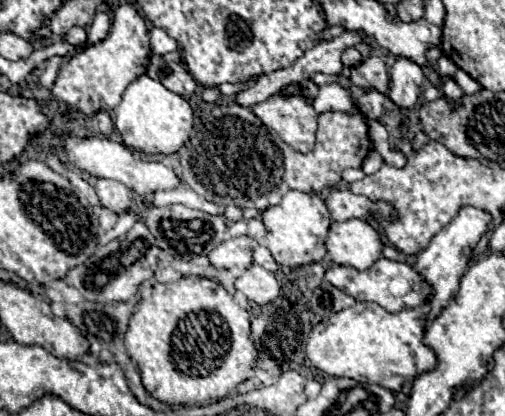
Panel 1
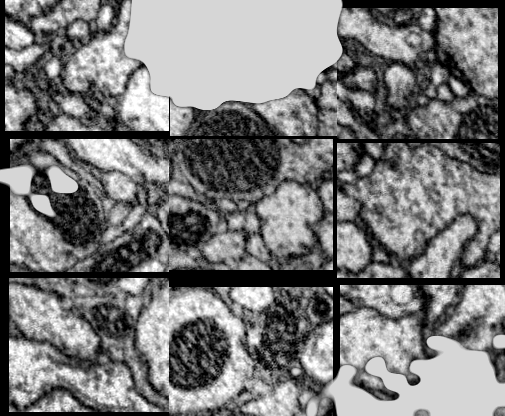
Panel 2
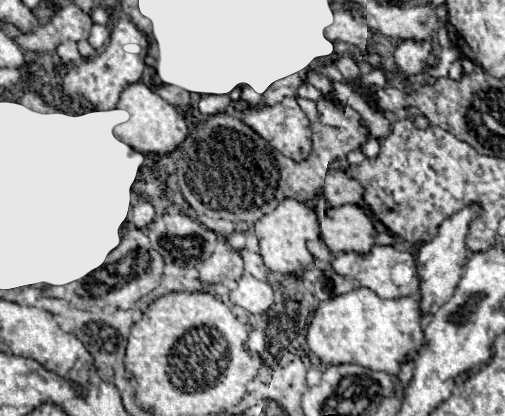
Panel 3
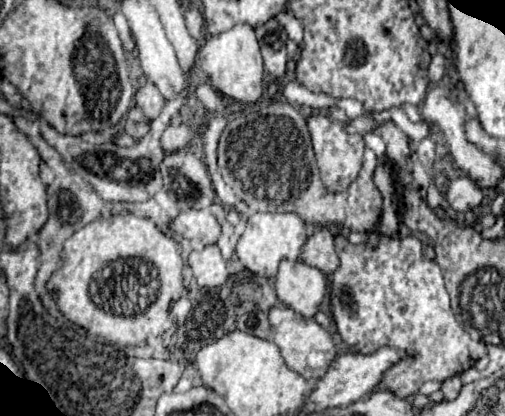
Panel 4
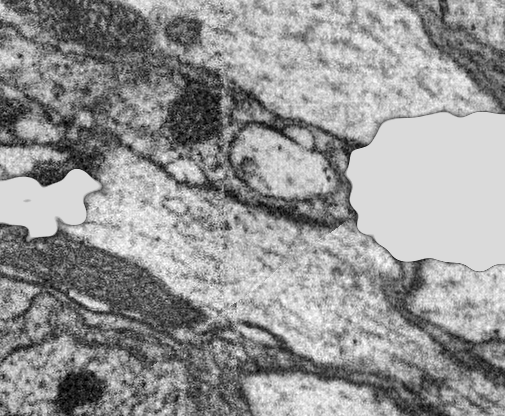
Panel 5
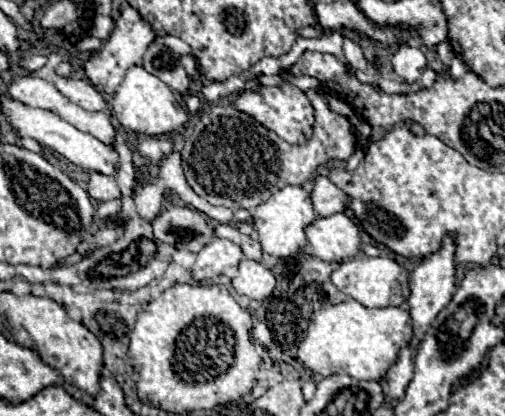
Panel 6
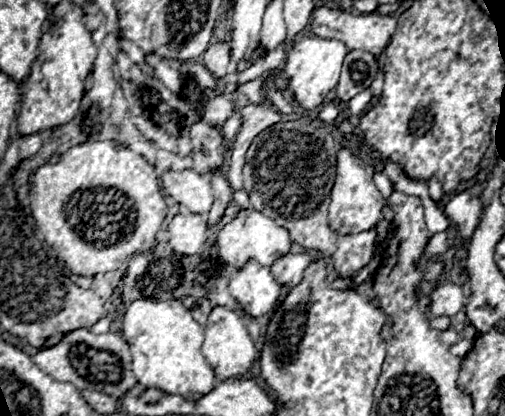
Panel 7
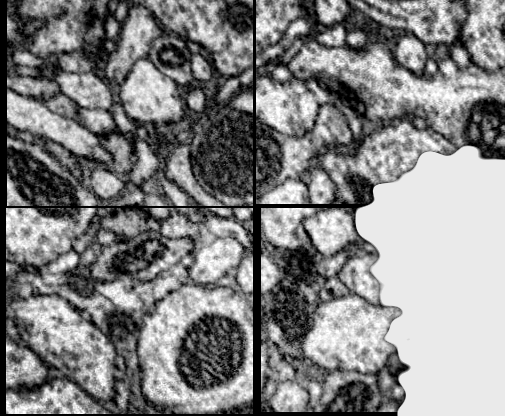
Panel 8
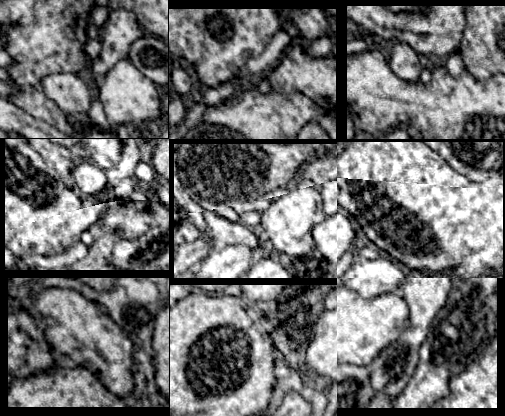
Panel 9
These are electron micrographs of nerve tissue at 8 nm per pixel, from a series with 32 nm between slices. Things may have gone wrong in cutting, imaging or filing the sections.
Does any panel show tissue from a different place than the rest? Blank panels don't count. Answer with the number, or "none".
5

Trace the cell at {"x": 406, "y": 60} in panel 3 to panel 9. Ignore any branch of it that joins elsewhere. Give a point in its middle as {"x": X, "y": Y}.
{"x": 404, "y": 61}

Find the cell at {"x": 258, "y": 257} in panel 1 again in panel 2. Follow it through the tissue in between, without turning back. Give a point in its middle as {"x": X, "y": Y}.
{"x": 255, "y": 245}

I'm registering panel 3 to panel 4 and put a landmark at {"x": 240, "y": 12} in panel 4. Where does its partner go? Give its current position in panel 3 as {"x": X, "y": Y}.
{"x": 117, "y": 75}

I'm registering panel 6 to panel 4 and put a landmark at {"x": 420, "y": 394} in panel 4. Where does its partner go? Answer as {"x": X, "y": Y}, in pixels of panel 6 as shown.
{"x": 499, "y": 248}

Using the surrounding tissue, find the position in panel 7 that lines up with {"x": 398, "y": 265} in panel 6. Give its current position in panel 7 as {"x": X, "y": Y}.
{"x": 252, "y": 364}

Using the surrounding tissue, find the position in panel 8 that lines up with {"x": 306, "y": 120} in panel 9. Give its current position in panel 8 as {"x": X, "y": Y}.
{"x": 322, "y": 106}

